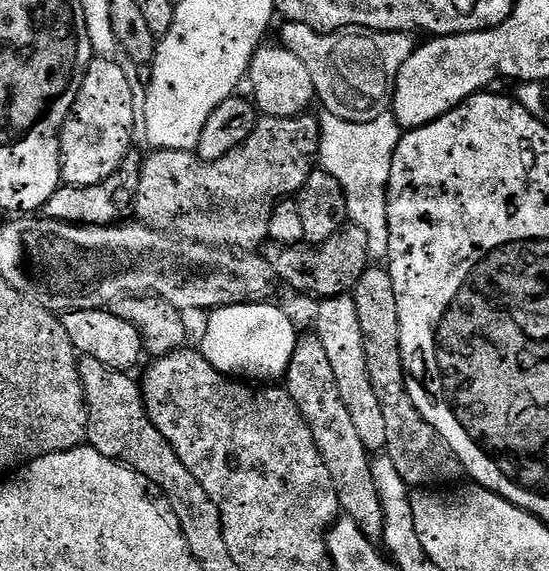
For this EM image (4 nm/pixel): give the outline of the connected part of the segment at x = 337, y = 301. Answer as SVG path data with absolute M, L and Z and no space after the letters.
M349 294L332 296L320 301L316 306L318 308L315 334L319 342L323 342L323 350L327 350L327 358L331 361L331 371L335 374L335 383L339 386L339 398L343 398L343 406L347 406L347 414L351 414L355 434L359 434L363 446L371 454L384 453L387 446L387 421L383 418L383 406L379 406L375 386L371 386L371 374L367 374L367 354L363 350L363 330L359 326L359 310L355 310L353 297Z

